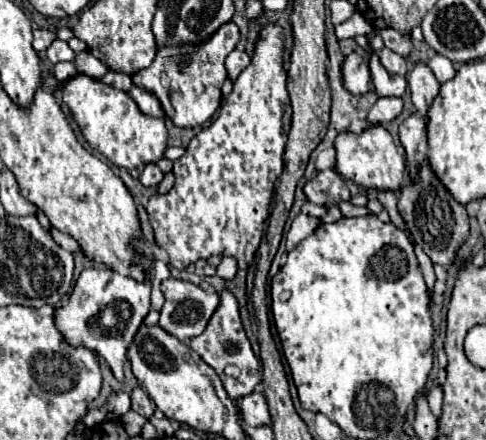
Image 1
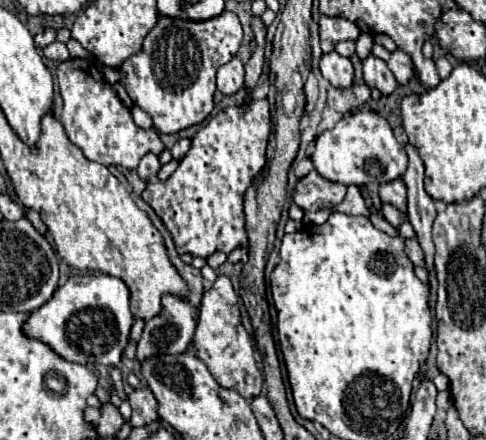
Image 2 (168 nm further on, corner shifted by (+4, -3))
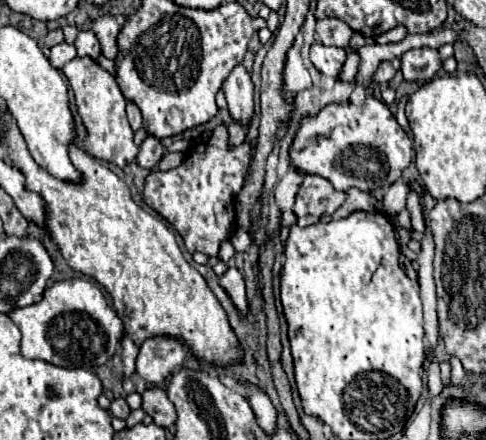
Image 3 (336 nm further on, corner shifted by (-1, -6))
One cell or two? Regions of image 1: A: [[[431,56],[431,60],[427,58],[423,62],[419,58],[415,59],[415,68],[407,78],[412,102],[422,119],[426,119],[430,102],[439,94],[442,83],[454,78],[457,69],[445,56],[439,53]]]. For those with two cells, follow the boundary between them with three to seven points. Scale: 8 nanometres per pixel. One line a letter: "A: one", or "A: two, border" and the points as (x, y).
A: two, border (427, 60), (428, 67), (441, 83)

